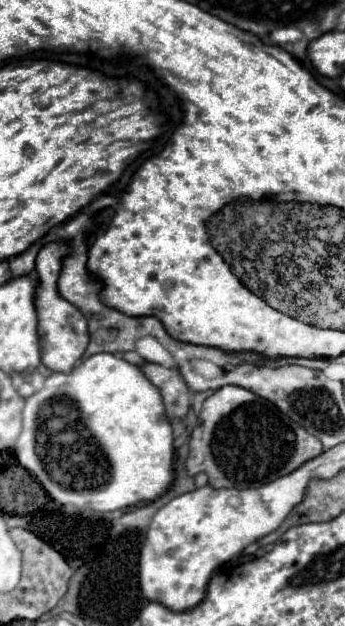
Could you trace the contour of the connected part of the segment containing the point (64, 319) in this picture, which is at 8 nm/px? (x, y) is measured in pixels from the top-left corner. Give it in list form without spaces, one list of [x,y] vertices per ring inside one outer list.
[[[56,241],[56,243],[44,245],[36,257],[36,281],[38,283],[36,283],[34,305],[36,305],[36,313],[38,313],[40,355],[42,355],[42,363],[50,371],[58,371],[58,373],[72,371],[88,347],[86,317],[58,293],[58,285],[56,285],[60,267],[62,267],[62,257],[66,253],[68,253],[68,245],[64,241]]]

